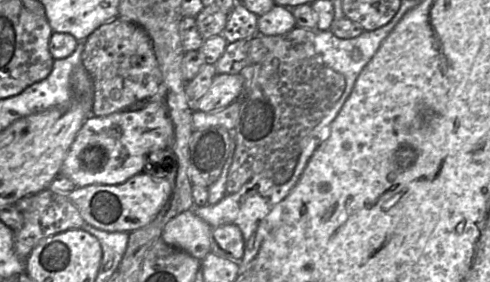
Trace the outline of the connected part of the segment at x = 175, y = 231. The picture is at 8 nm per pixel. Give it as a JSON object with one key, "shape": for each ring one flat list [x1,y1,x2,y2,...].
{"shape":[[188,210,167,223,161,239,201,261,211,252,211,232,212,227,208,223,193,210]]}

